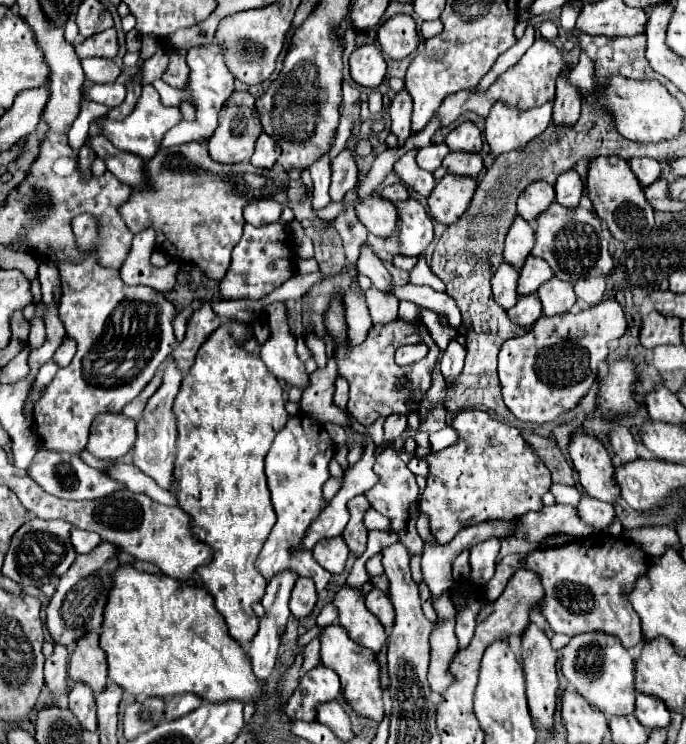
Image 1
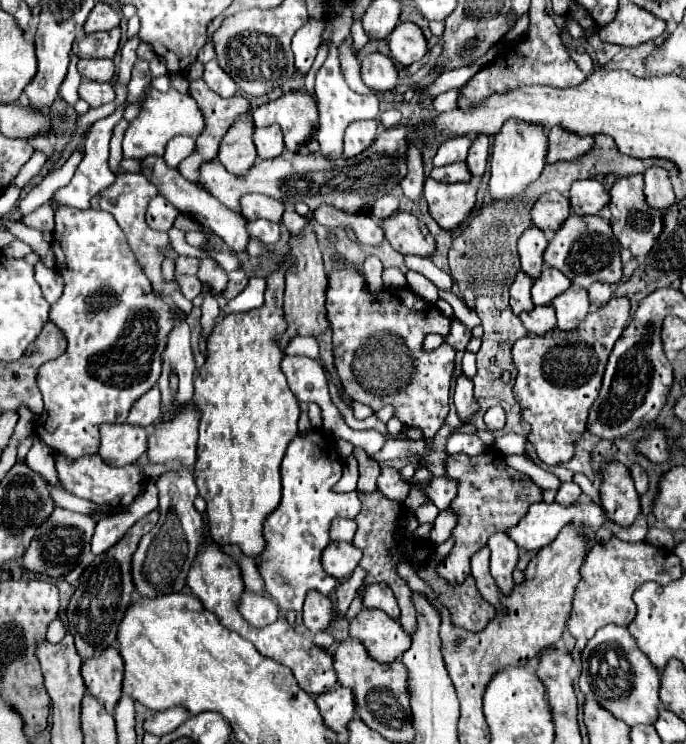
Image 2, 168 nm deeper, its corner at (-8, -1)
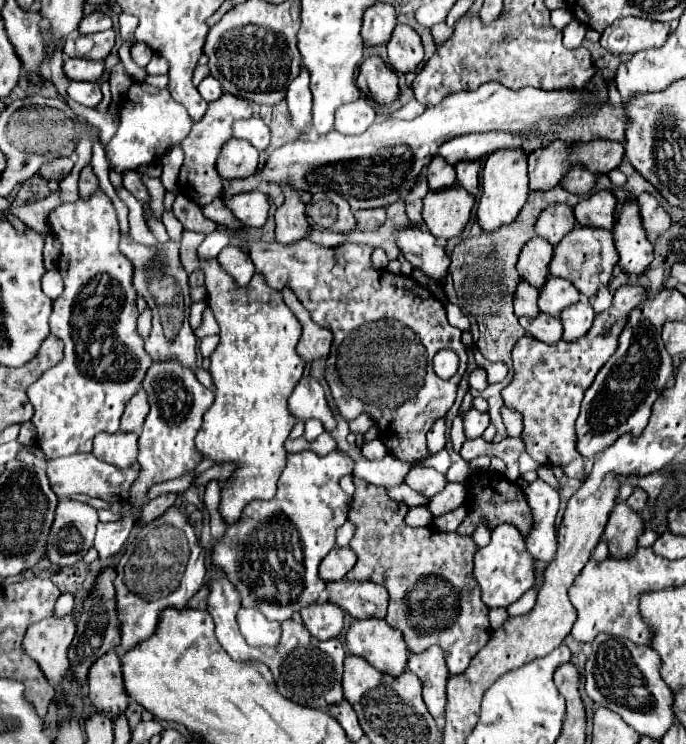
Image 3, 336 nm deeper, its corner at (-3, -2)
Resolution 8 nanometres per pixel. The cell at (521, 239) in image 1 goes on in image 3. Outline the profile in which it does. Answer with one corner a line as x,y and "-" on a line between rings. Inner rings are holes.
539,236
535,240
529,240
521,250
519,262
517,262
521,280
529,282
535,288
541,288
549,276
551,256
553,256
553,246
547,240

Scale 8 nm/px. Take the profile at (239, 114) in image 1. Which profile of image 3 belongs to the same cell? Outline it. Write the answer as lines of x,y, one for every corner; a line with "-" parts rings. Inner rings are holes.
231,138
217,158
217,172
227,182
243,180
247,176
253,176
257,170
259,170
259,152
251,148
247,140

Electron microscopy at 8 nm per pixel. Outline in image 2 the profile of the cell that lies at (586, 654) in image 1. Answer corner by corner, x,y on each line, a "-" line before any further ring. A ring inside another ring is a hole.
606,625
582,649
582,675
578,687
586,697
596,699
616,719
632,725
652,725
658,717
658,689
660,677
656,667
648,663
646,655
640,653
632,635
626,627

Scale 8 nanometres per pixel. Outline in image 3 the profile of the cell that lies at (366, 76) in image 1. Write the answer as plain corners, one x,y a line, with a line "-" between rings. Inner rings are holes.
371,56
359,66
355,84
377,104
391,104
399,96
397,72
387,68
387,64
379,56

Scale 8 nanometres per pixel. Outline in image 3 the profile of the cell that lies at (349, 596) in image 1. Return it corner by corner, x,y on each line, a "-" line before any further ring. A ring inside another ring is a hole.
355,620
345,640
351,654
365,658
383,674
399,676
407,668
409,650
403,642
403,636
385,620

